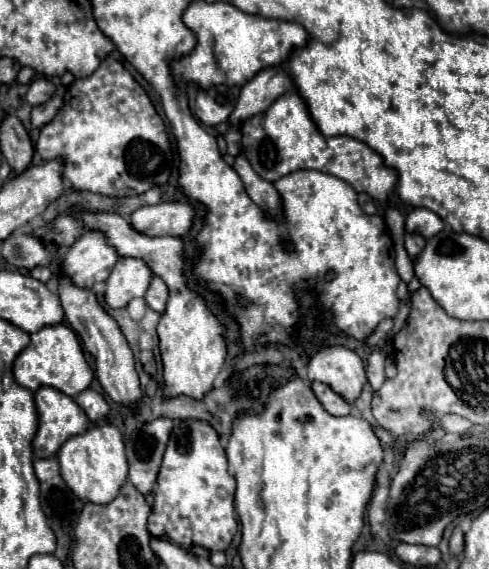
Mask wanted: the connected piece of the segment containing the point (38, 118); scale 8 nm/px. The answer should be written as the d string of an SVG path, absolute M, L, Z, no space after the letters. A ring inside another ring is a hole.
M59 85L57 93L47 103L33 107L33 111L31 111L31 127L33 129L41 129L43 125L47 125L55 117L55 113L63 105L63 93L65 93L65 87Z

